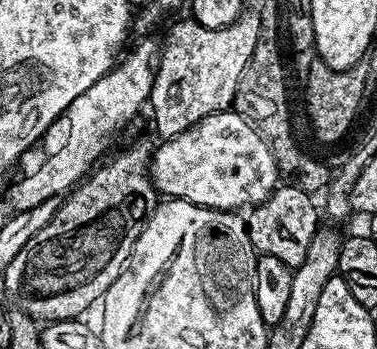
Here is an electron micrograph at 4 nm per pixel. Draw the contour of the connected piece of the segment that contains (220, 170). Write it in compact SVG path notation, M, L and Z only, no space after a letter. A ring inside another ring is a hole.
M233 109L212 113L184 133L159 144L152 151L150 177L154 181L154 190L171 199L183 199L205 209L237 212L242 209L240 207L257 207L279 186L280 172L270 146L262 140L262 134Z

